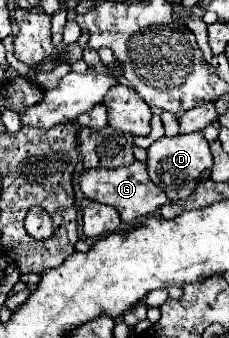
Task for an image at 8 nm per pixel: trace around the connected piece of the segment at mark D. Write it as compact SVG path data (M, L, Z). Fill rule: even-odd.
M201 132L193 134L177 134L173 138L161 138L153 146L147 148L147 170L151 180L169 196L169 200L187 200L195 190L197 182L207 174L211 174L213 156L209 150L209 142Z

